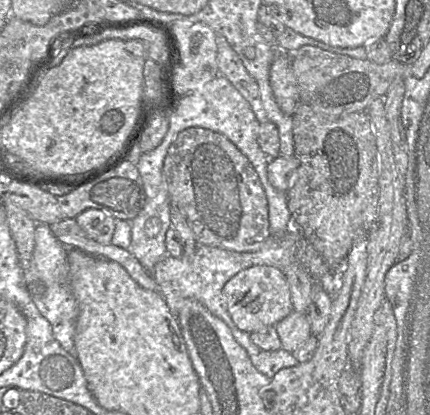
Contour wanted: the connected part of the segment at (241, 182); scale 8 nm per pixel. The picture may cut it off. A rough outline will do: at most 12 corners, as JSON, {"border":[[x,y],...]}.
{"border":[[181,131],[163,174],[198,245],[271,235],[258,174],[224,135]]}

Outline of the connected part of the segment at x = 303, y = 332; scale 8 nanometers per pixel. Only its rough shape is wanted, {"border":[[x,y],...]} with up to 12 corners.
{"border":[[294,310],[276,323],[281,348],[297,350],[312,334],[307,314]]}

